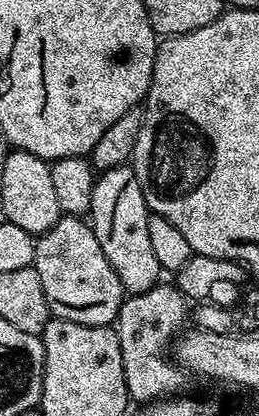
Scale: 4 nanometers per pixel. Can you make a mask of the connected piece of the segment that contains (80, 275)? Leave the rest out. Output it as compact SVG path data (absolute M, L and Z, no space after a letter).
M61 216L54 228L36 238L38 277L42 279L42 292L46 292L46 304L53 318L70 320L87 326L112 326L126 297L124 285L118 280L98 236L91 225L80 216Z

